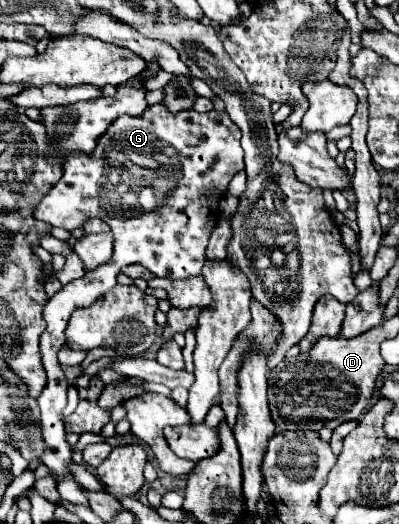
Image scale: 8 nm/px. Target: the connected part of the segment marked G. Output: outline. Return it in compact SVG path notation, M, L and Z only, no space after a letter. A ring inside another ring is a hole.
M163 104L149 106L141 118L117 118L97 140L93 154L65 154L61 180L45 194L41 206L35 210L35 218L65 230L81 228L89 218L101 218L109 224L115 238L111 260L63 286L43 310L47 328L41 336L41 354L47 384L39 396L45 436L45 454L41 462L53 472L61 500L69 504L89 508L83 486L69 472L73 448L67 442L65 422L61 420L61 410L67 406L69 382L57 352L63 346L61 342L65 342L63 332L69 316L73 310L87 308L101 298L101 294L107 294L117 284L121 268L129 264L141 264L157 278L171 280L185 280L201 274L201 266L205 266L205 248L219 220L219 200L227 192L231 178L245 168L239 140L241 130L237 130L237 124L225 112L211 110L199 114L195 110L183 110L171 114ZM155 180L171 182L171 186L155 186L157 198L171 192L171 208L159 206L145 210L139 204L141 186L153 186Z

